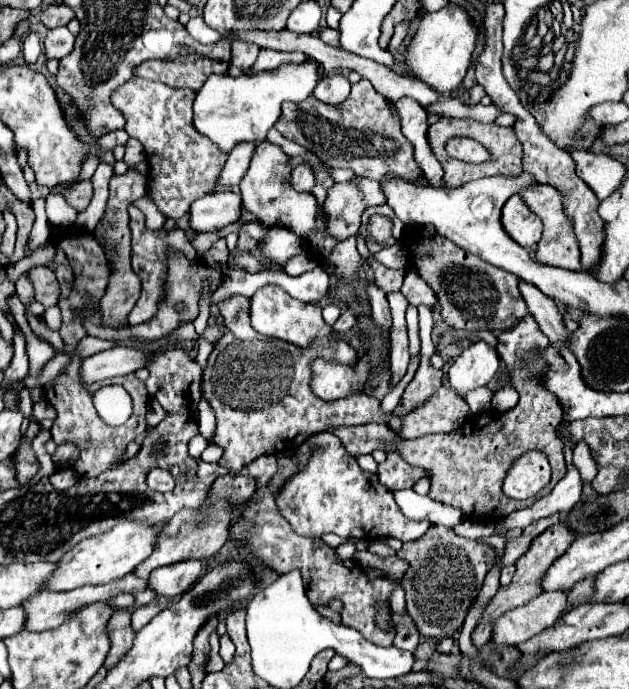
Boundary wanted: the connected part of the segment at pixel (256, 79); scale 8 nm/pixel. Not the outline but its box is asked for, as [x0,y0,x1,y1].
[194,61,318,153]

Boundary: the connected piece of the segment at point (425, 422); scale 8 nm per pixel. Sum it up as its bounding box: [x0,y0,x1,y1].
[400,387,470,439]

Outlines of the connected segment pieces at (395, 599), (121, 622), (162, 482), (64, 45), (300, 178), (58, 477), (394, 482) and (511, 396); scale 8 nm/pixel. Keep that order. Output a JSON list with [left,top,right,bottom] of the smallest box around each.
[[390,587,406,615],[106,611,134,669],[158,469,174,493],[44,27,74,59],[290,163,316,191],[50,469,76,489],[378,451,430,491],[492,385,516,411]]

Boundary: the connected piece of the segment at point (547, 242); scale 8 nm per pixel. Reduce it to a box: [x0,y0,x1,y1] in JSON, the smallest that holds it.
[520,185,582,271]

